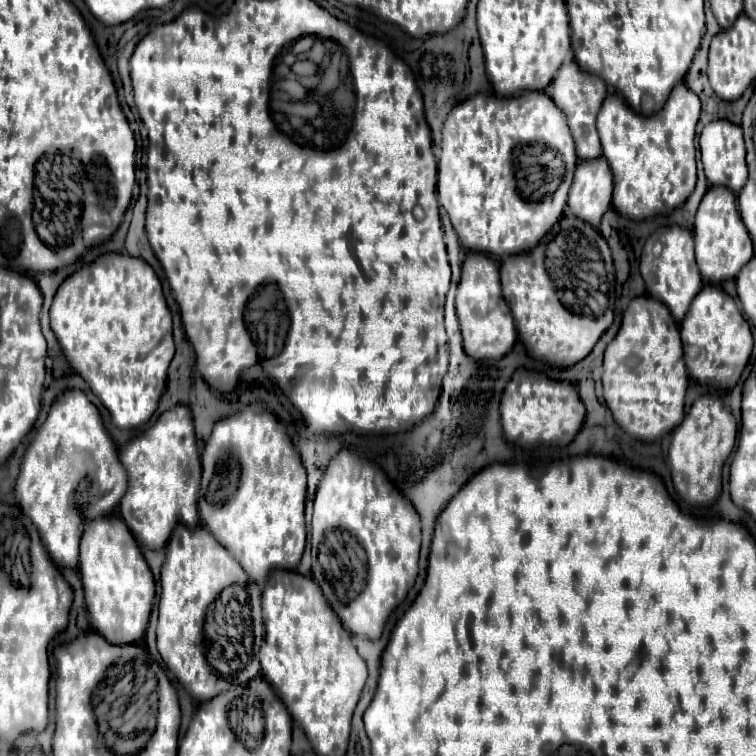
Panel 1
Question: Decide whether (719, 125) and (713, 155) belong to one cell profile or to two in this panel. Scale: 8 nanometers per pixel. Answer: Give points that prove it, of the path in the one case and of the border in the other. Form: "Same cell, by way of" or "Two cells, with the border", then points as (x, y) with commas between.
Same cell, by way of (712, 154)

